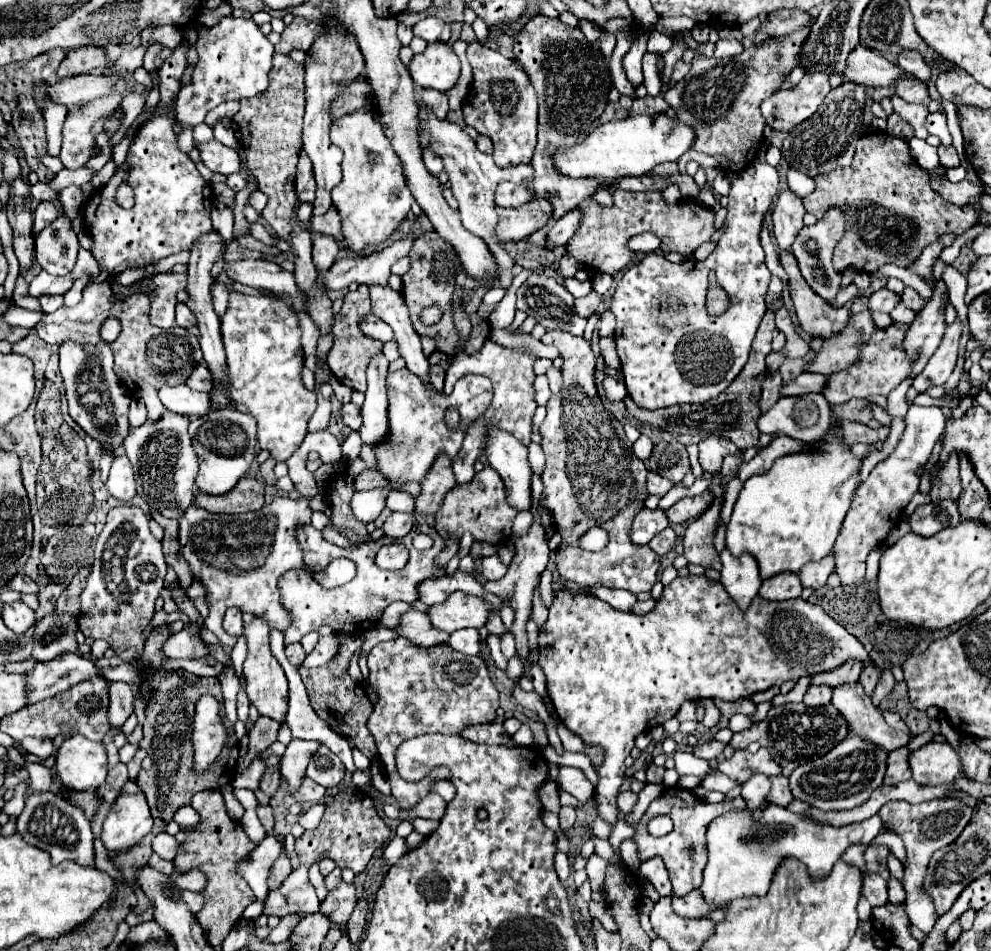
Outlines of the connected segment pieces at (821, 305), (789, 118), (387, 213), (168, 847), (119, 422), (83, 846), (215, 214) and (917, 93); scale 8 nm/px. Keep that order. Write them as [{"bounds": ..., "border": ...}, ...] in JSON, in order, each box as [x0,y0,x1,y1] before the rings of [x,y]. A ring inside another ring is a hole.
[{"bounds":[780,251,850,339],"border":[[[782,251],[780,263],[788,273],[788,289],[802,329],[810,337],[820,339],[830,339],[830,335],[838,335],[838,331],[842,331],[842,327],[846,327],[850,319],[850,303],[846,303],[844,307],[832,307],[828,301],[816,295],[802,279],[792,253]]]},{"bounds":[762,73,830,131],"border":[[[822,73],[804,75],[804,79],[792,87],[782,89],[762,101],[762,115],[766,123],[776,131],[792,131],[798,123],[806,121],[818,111],[818,105],[828,95],[830,83]]]},{"bounds":[330,111,414,255],"border":[[[356,111],[334,121],[330,141],[344,151],[344,177],[332,189],[332,203],[342,217],[342,241],[346,249],[364,255],[368,249],[382,245],[406,219],[414,197],[404,183],[402,163],[386,139],[378,115]]]},{"bounds":[152,833,178,861],"border":[[[158,833],[156,837],[154,837],[154,841],[152,841],[152,849],[154,849],[154,853],[158,853],[162,859],[166,859],[166,861],[172,861],[174,857],[176,857],[176,851],[178,851],[178,841],[176,841],[176,837],[172,837],[172,835],[168,835],[168,833]]]},{"bounds":[60,341,130,455],"border":[[[66,341],[60,347],[60,373],[66,387],[66,399],[70,417],[90,435],[96,437],[104,451],[110,455],[122,453],[122,443],[130,431],[128,427],[128,405],[130,395],[120,385],[120,379],[112,371],[112,351],[108,345],[82,347],[78,343]]]},{"bounds":[16,791,94,867],"border":[[[50,791],[34,793],[26,799],[26,807],[20,813],[16,825],[26,843],[50,853],[54,865],[60,865],[62,861],[74,861],[82,867],[94,867],[94,835],[90,821],[86,819],[84,811],[80,807],[74,807],[70,801],[60,799]]]},{"bounds":[212,203,234,247],"border":[[[216,203],[214,205],[214,211],[212,211],[212,225],[218,233],[224,235],[224,241],[226,241],[226,247],[234,241],[234,235],[232,235],[232,227],[234,227],[234,217],[232,217],[232,211],[224,205],[224,203]]]},{"bounds":[896,81,930,105],"border":[[[900,81],[898,87],[896,87],[896,93],[908,101],[908,103],[922,103],[922,105],[928,105],[930,103],[930,95],[928,95],[928,89],[926,89],[926,83],[922,81]]]}]

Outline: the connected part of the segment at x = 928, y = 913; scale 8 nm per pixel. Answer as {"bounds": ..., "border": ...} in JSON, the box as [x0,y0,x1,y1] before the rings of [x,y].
{"bounds":[878,799,972,933],"border":[[[932,799],[918,805],[906,803],[906,801],[888,801],[878,811],[880,819],[884,821],[886,831],[900,835],[906,845],[906,861],[904,861],[904,889],[906,889],[906,913],[910,917],[910,923],[916,925],[920,931],[930,933],[936,923],[936,911],[932,905],[932,899],[922,891],[922,881],[926,875],[928,861],[934,851],[954,843],[954,839],[962,833],[962,829],[970,823],[972,807],[966,807],[964,803],[956,799]]]}

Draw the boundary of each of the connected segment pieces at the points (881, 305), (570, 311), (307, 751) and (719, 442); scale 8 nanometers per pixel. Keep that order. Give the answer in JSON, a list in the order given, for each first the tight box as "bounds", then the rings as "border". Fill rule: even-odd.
[{"bounds":[868,289,900,313],"border":[[[880,289],[876,293],[870,295],[868,299],[868,311],[880,311],[880,313],[890,313],[896,305],[896,301],[900,299],[900,295],[888,291],[888,289]]]},{"bounds":[516,275,588,335],"border":[[[532,275],[524,281],[518,289],[516,307],[546,329],[560,329],[572,335],[582,335],[588,321],[574,311],[574,297],[548,275]]]},{"bounds":[282,739,321,793],"border":[[[292,739],[286,747],[286,753],[282,755],[282,775],[290,783],[290,793],[294,793],[300,787],[300,779],[304,777],[306,765],[310,761],[310,755],[318,751],[321,743],[317,741],[304,741],[304,739]]]},{"bounds":[698,437,738,473],"border":[[[706,437],[706,439],[700,439],[698,443],[700,447],[700,465],[706,473],[718,473],[720,467],[722,467],[722,459],[726,455],[738,455],[738,447],[734,443],[730,443],[728,439],[722,439],[722,437]]]}]

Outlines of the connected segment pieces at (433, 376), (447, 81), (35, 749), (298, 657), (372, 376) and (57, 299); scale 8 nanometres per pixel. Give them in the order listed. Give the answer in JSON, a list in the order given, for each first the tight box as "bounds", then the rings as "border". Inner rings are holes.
[{"bounds":[430,365,444,391],"border":[[[440,365],[430,367],[430,385],[436,391],[442,391],[442,387],[444,387],[444,369]]]},{"bounds":[408,43,460,91],"border":[[[428,43],[426,51],[414,55],[408,71],[418,87],[450,91],[460,75],[460,61],[448,43]]]},{"bounds":[20,737,56,759],"border":[[[26,737],[26,739],[22,739],[20,743],[22,743],[22,747],[24,747],[28,753],[34,753],[34,755],[38,755],[38,757],[42,757],[42,759],[46,759],[46,757],[50,757],[50,755],[56,753],[52,739]]]},{"bounds":[286,643,306,667],"border":[[[292,643],[292,645],[286,647],[286,657],[288,657],[288,661],[290,661],[292,665],[300,667],[302,661],[304,661],[304,657],[306,657],[306,653],[304,653],[304,649],[302,649],[300,643]]]},{"bounds":[358,355,388,445],"border":[[[376,355],[370,359],[368,375],[368,389],[366,401],[362,405],[362,427],[358,429],[362,441],[366,445],[374,445],[386,437],[388,431],[388,397],[386,397],[386,375],[388,375],[388,361],[384,355]]]},{"bounds":[40,295,64,313],"border":[[[44,295],[44,297],[40,297],[40,305],[42,305],[44,313],[54,313],[56,309],[60,309],[64,305],[64,299],[62,299],[62,295]]]}]

